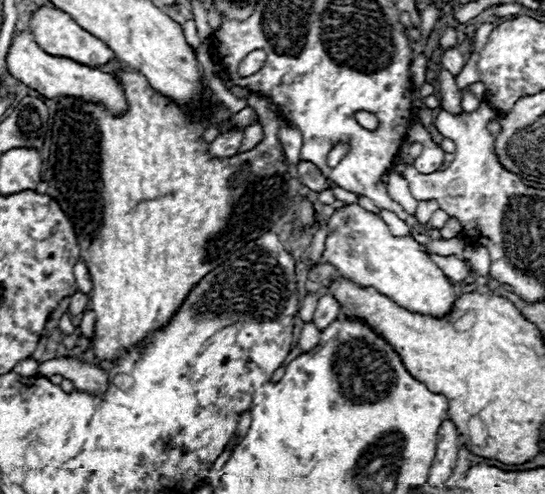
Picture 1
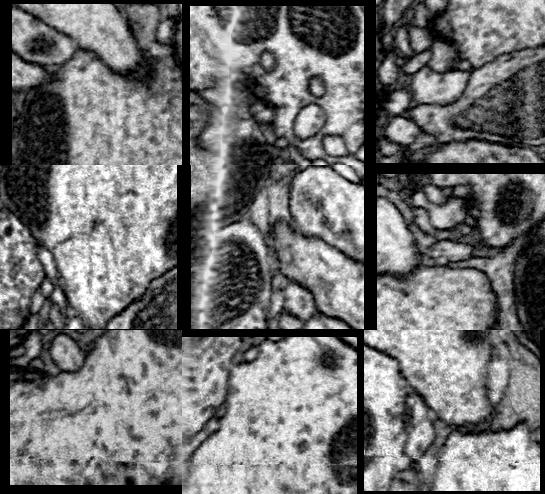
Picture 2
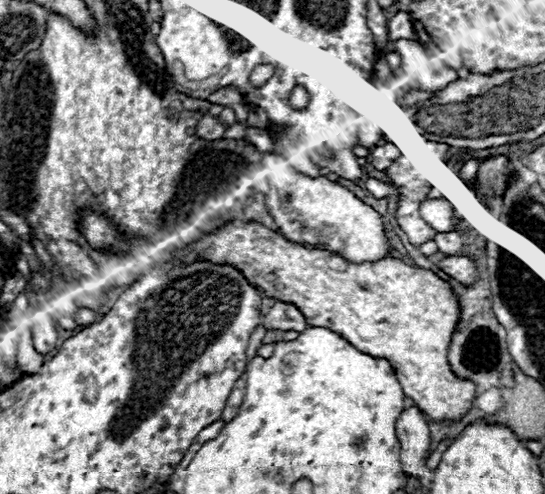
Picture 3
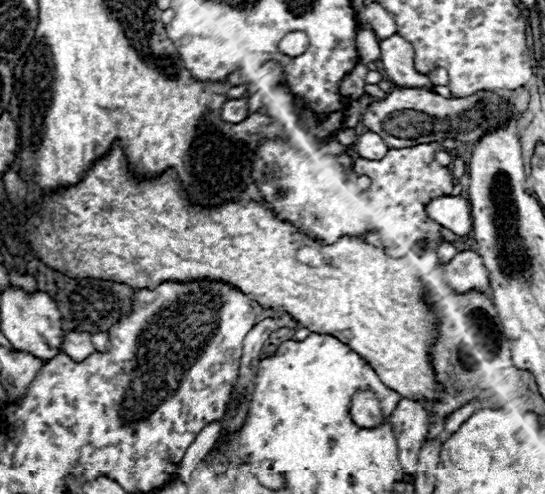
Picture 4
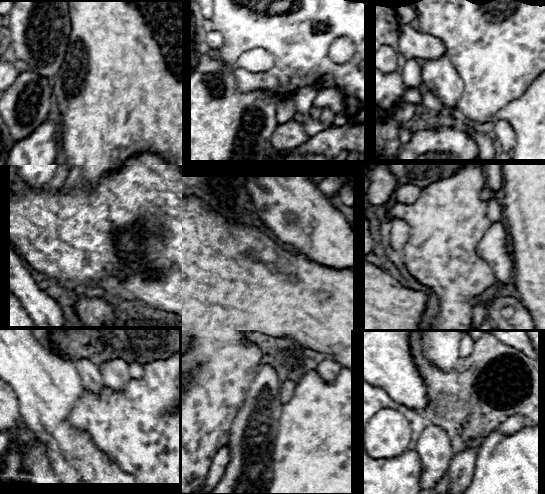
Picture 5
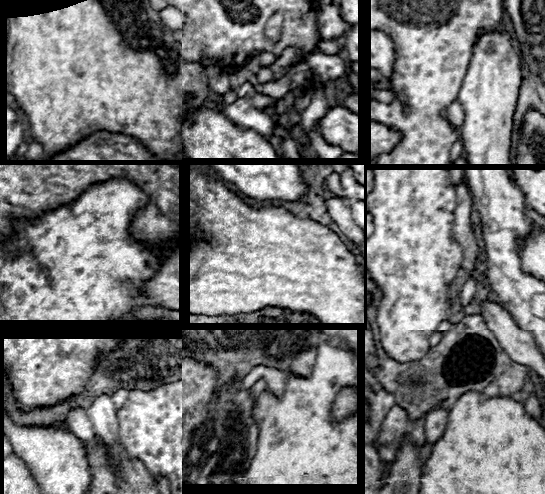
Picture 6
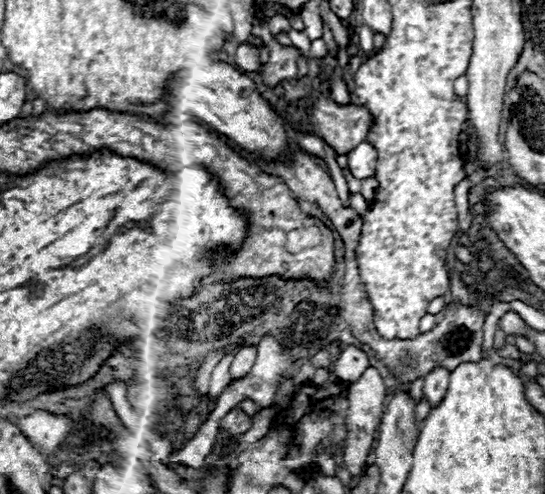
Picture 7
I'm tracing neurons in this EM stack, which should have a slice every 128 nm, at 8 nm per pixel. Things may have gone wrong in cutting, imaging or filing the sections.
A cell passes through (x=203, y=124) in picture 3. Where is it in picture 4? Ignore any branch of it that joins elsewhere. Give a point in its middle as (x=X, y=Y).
(x=235, y=110)

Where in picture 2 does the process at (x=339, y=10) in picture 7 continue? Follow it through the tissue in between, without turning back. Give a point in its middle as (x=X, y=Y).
(x=420, y=40)

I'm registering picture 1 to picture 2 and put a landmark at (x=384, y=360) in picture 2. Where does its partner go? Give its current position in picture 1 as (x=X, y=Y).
(x=414, y=385)

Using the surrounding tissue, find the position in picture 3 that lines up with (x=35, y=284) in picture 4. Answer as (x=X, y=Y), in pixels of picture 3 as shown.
(x=27, y=282)

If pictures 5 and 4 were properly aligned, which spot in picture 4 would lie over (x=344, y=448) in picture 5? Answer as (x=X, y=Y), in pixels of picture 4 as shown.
(x=322, y=422)

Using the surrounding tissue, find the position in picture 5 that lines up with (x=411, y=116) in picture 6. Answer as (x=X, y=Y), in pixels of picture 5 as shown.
(x=461, y=133)

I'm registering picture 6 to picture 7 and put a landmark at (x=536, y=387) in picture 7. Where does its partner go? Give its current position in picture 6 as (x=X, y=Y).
(x=540, y=405)

